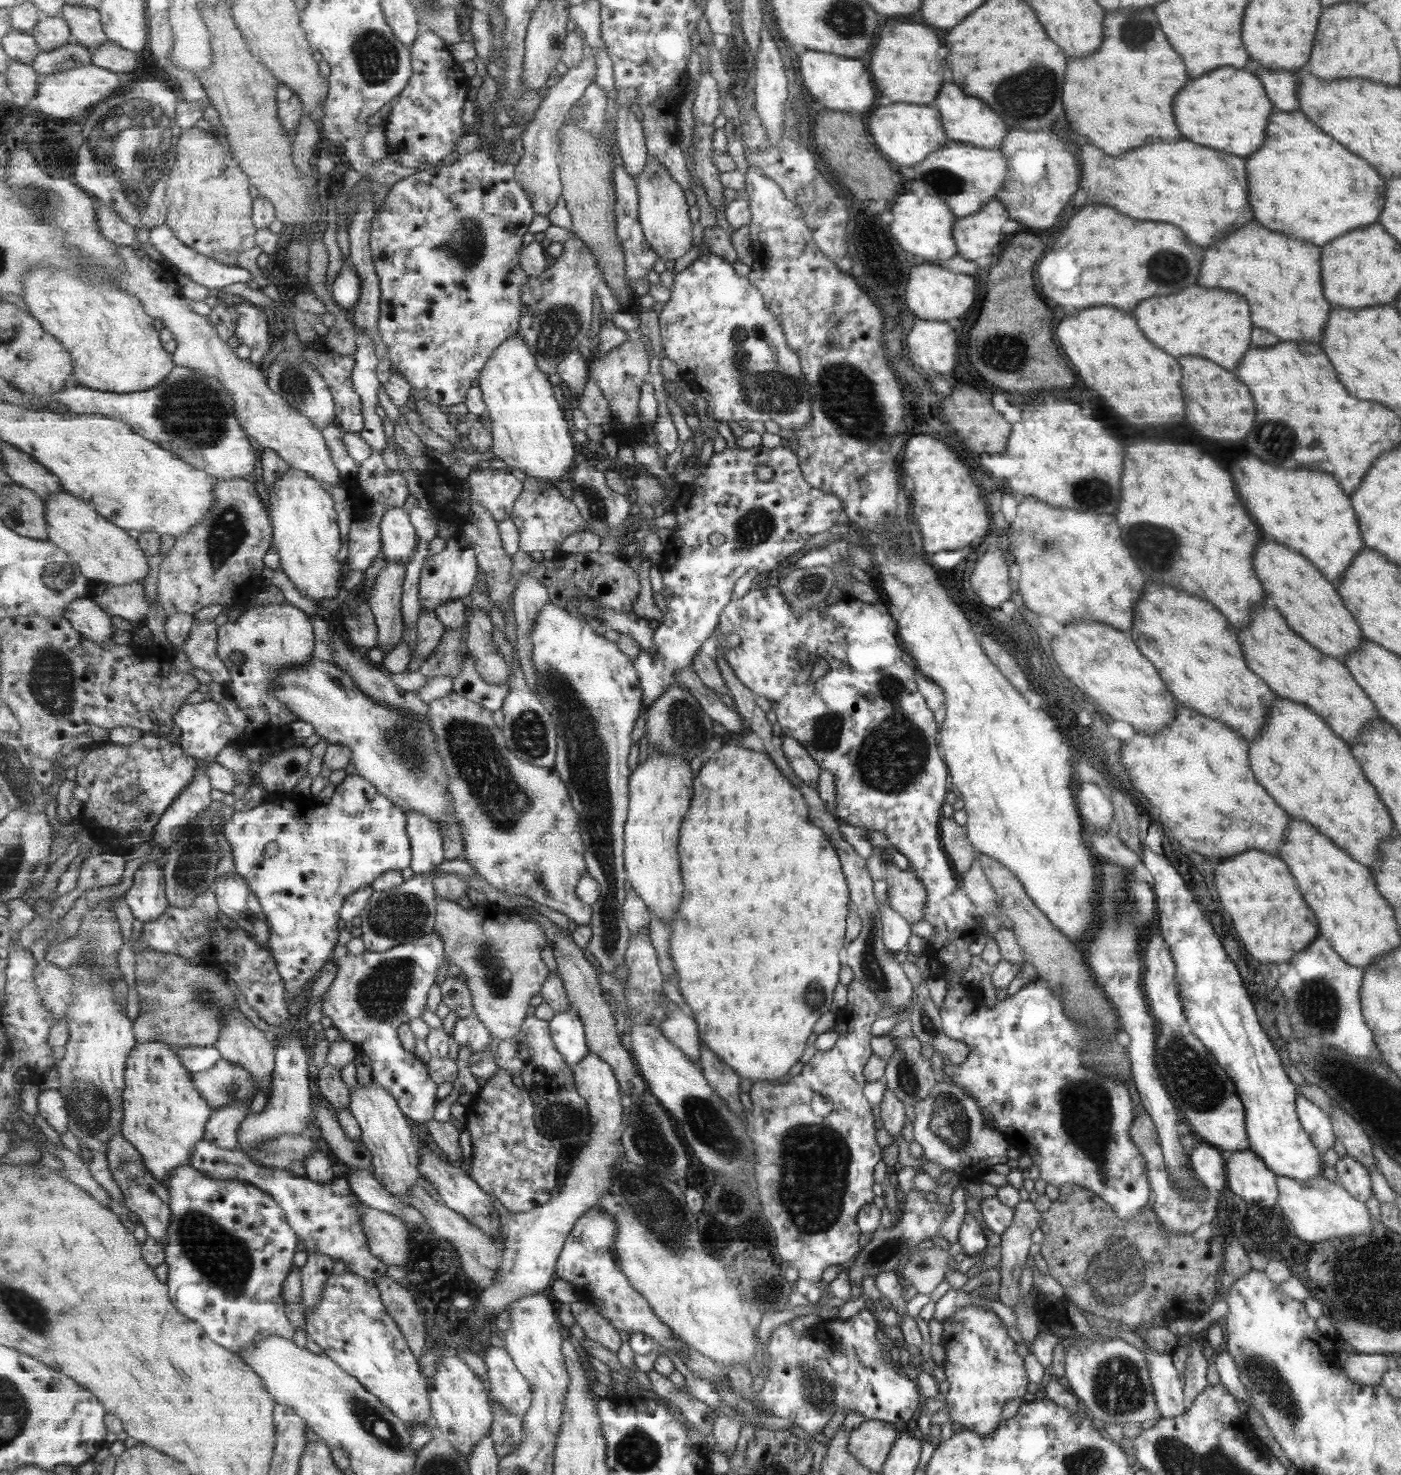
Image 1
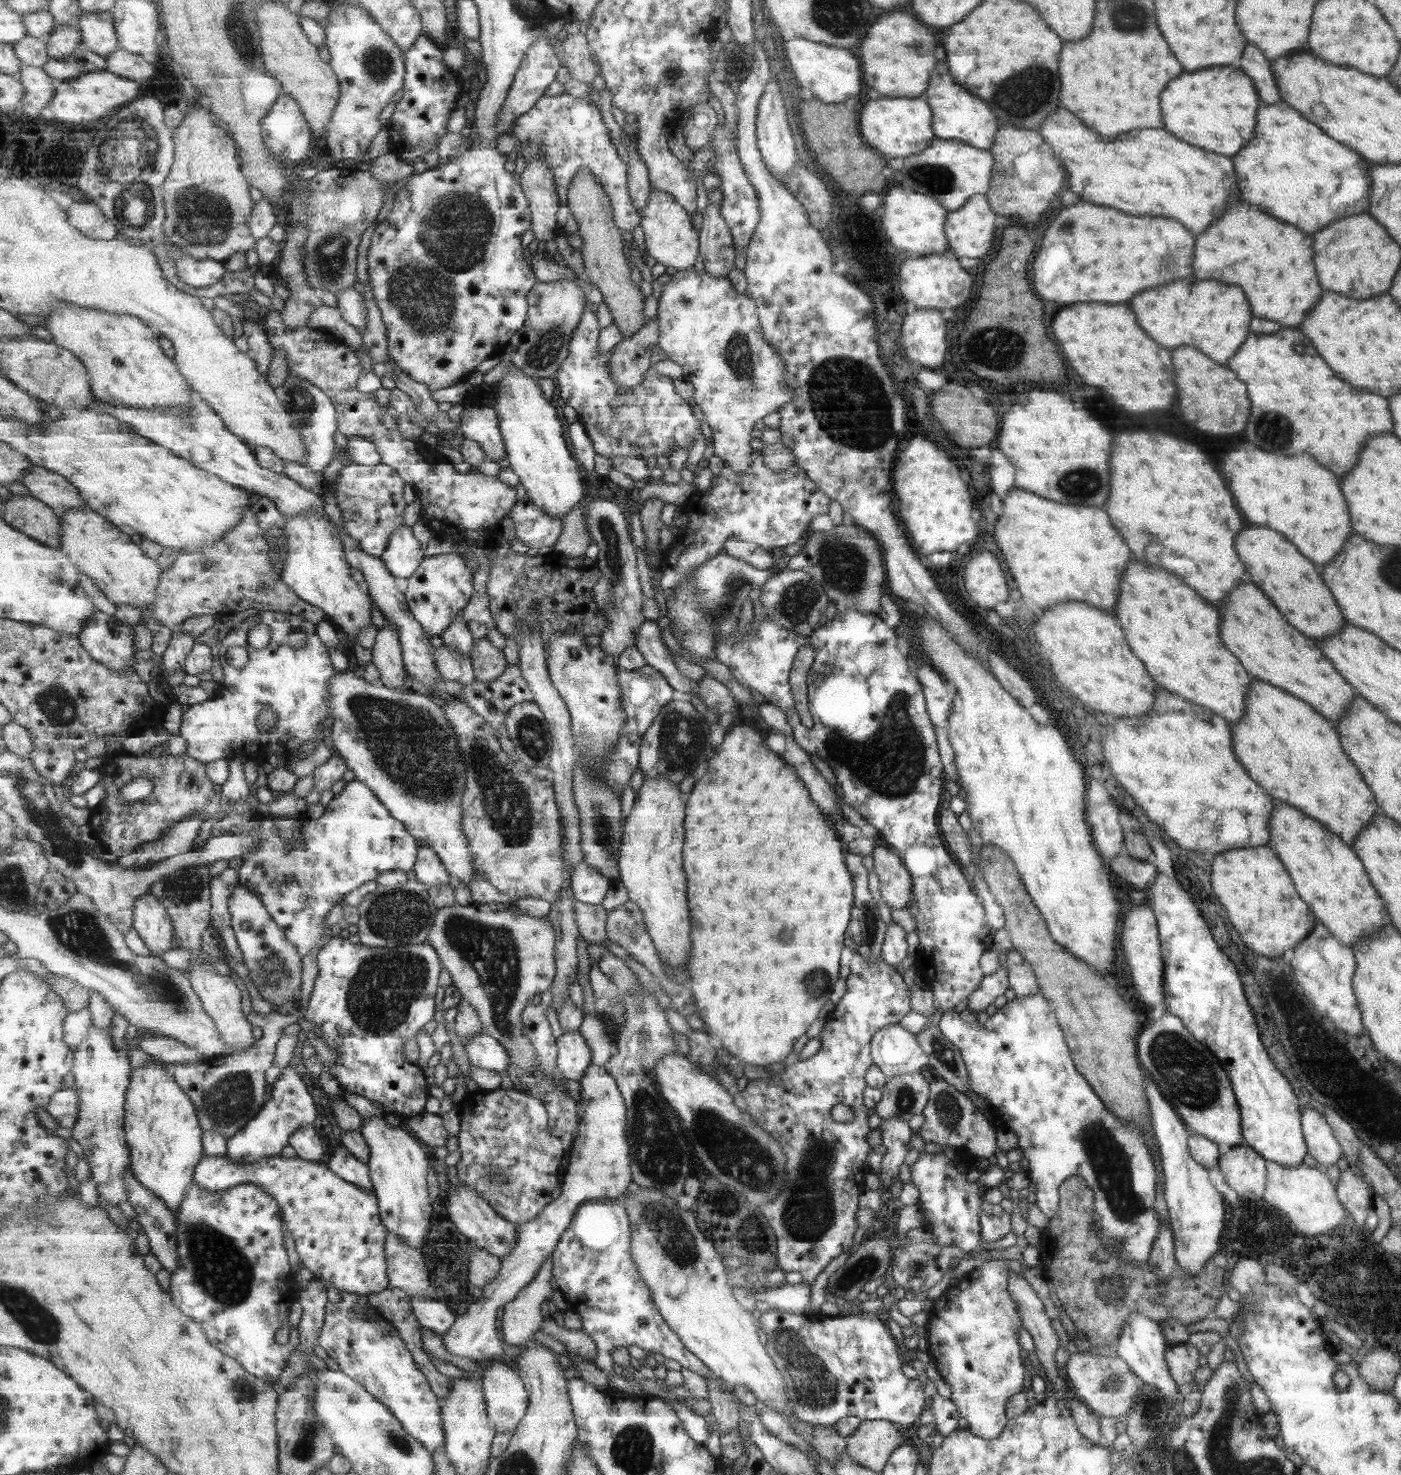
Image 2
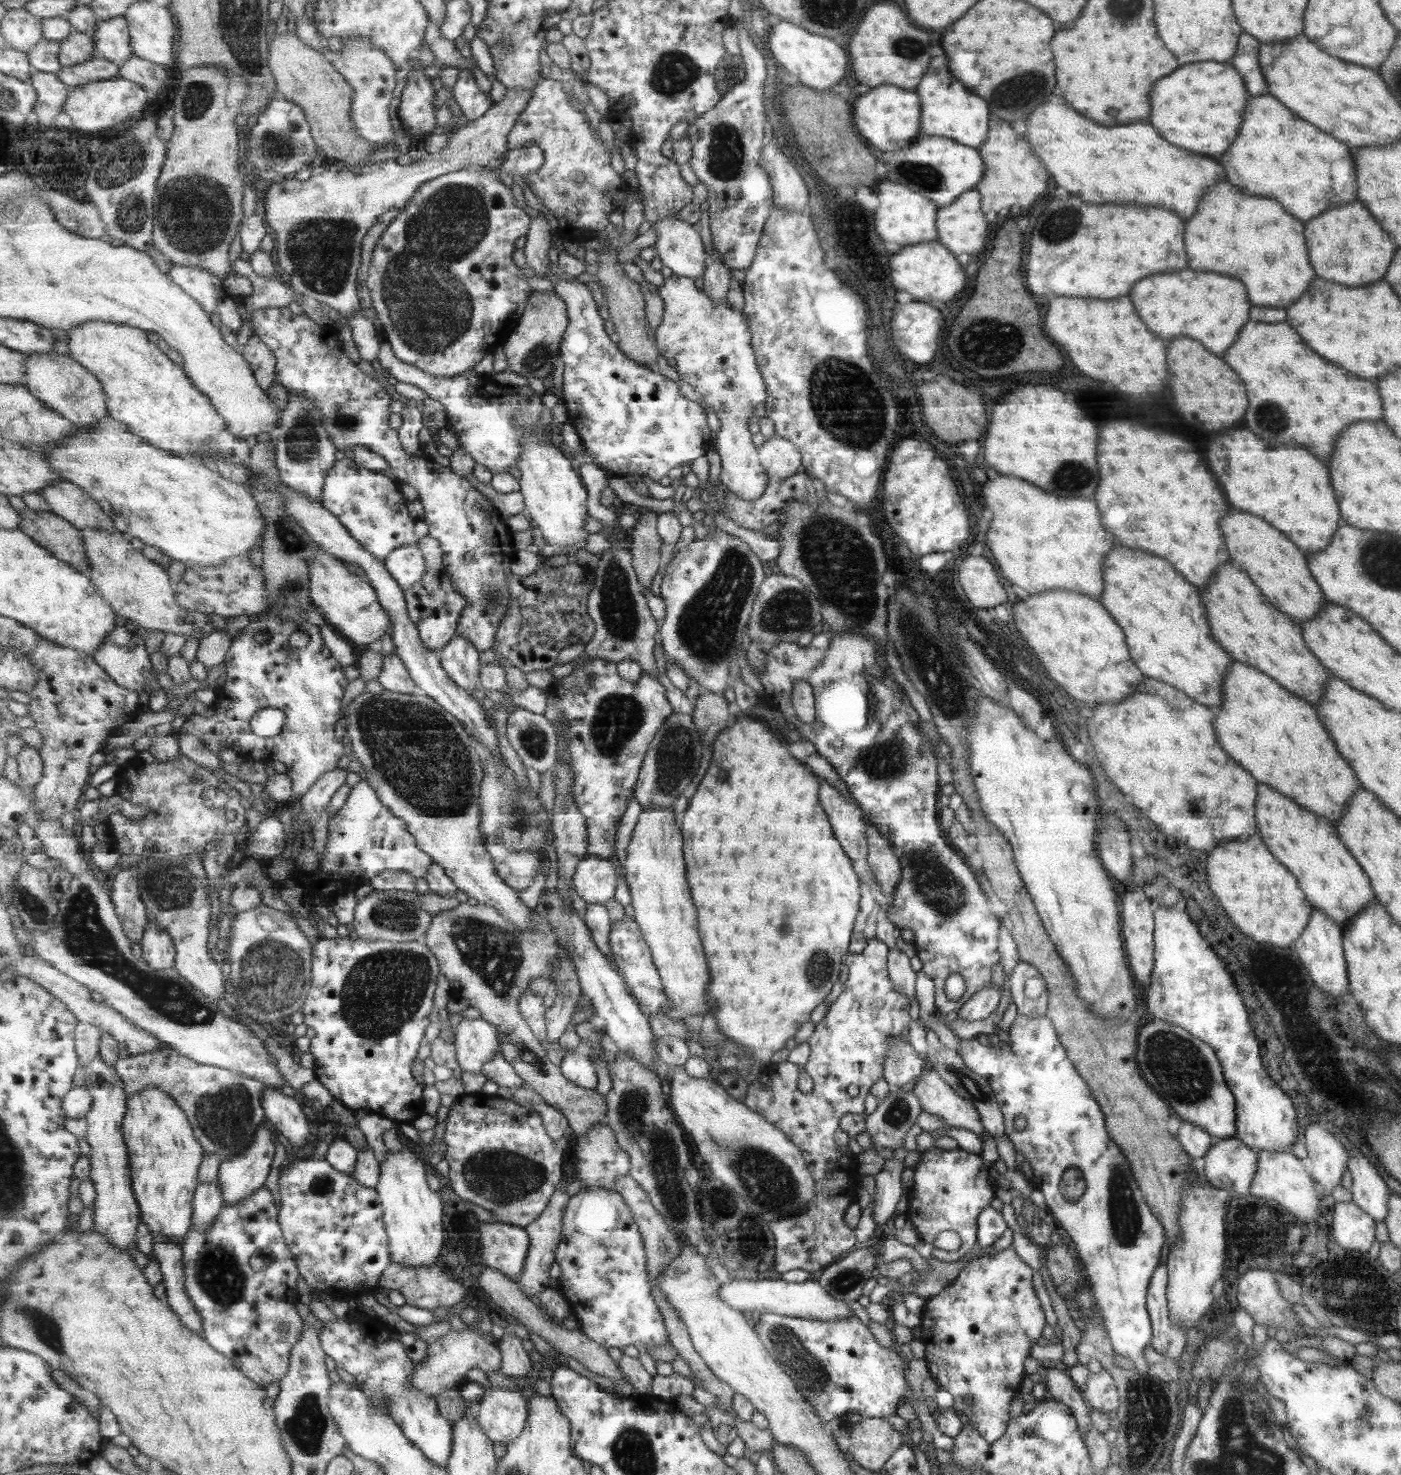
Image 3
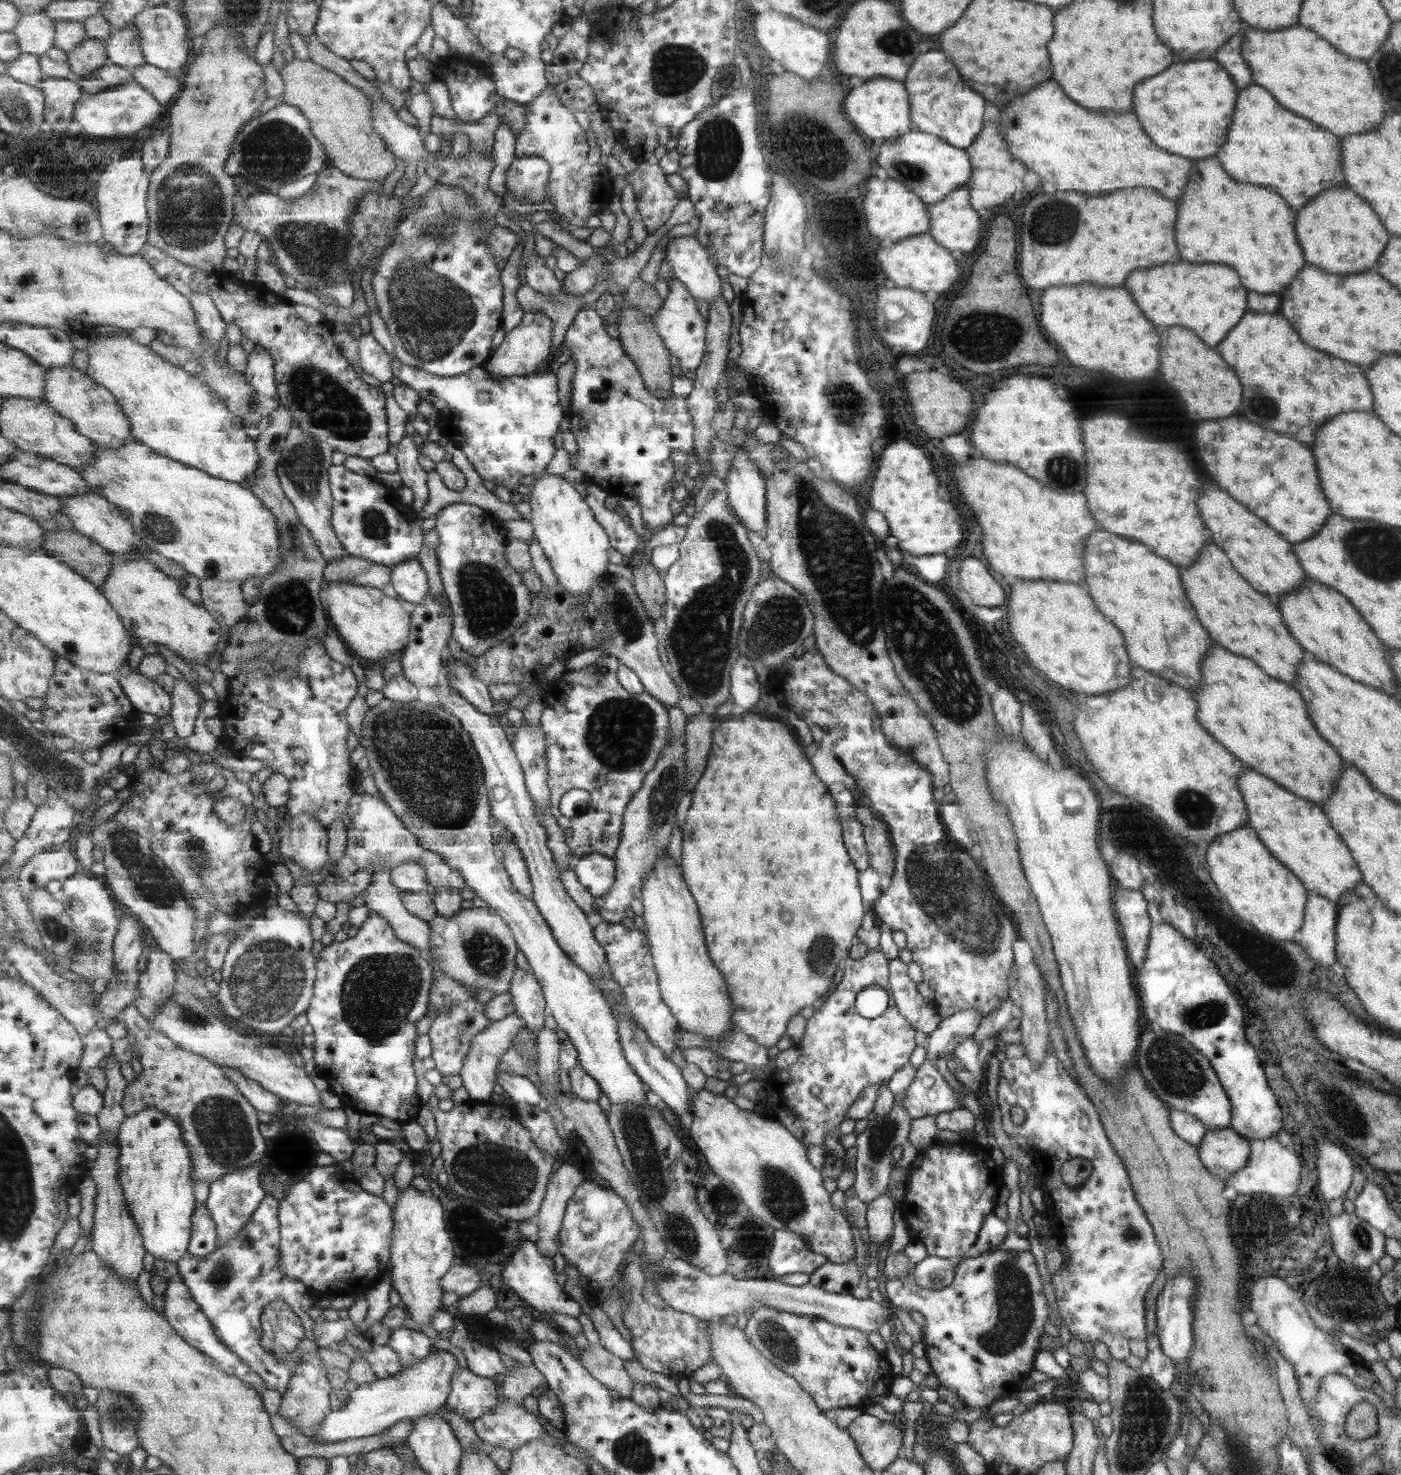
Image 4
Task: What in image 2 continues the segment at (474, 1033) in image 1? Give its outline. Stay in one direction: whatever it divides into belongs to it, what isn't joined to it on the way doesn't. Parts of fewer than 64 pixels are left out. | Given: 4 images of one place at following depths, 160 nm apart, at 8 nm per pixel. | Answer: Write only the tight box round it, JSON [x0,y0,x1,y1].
[462,1031,512,1074]

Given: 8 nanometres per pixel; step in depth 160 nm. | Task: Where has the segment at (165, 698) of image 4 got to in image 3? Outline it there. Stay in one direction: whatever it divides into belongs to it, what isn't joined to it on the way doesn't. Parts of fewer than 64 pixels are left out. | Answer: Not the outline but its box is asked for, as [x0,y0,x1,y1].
[94,624,164,694]

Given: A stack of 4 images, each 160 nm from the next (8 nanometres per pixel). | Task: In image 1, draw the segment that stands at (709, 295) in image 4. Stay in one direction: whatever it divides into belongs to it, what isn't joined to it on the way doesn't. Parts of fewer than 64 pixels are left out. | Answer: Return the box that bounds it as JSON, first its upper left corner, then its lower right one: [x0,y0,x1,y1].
[638,158,694,260]

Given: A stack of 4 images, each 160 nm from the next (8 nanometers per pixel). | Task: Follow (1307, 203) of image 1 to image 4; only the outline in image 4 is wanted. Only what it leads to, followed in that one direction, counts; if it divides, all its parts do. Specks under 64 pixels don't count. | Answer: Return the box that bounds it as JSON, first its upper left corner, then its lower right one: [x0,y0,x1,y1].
[1215,84,1343,210]

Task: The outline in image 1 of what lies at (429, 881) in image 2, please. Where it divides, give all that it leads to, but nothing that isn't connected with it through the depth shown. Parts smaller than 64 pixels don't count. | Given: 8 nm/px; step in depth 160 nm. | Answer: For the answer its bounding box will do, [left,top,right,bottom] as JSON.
[407,810,446,875]

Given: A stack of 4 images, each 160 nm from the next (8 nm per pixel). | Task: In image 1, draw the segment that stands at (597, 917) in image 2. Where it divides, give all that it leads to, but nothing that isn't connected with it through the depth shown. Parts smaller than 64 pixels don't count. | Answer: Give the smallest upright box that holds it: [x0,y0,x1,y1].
[429,691,593,926]

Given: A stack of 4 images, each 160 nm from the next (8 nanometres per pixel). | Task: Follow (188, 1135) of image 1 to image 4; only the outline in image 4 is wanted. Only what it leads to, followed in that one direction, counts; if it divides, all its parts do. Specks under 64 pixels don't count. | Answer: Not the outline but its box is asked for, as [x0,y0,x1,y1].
[118,1108,197,1264]

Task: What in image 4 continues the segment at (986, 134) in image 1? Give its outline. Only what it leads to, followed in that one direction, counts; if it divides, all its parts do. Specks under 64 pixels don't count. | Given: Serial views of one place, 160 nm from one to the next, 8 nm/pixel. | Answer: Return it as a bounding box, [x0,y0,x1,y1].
[902,50,983,148]

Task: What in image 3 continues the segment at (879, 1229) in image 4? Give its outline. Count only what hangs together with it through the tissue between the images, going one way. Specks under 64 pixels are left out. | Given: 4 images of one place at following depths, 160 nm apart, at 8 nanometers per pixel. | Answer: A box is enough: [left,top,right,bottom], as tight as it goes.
[871,1144,906,1226]

